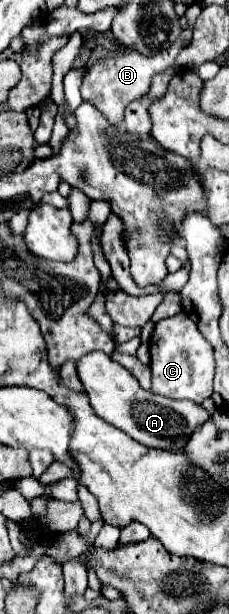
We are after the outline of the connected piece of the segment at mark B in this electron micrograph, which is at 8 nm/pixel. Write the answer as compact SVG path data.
M192 25L186 27L180 33L180 37L174 41L174 45L170 49L162 51L162 53L156 53L152 57L144 57L140 53L132 53L132 49L126 49L122 53L100 59L92 67L88 67L88 73L86 73L84 83L82 83L82 99L96 105L104 113L104 117L108 117L108 121L112 121L116 125L122 123L126 105L140 99L140 97L144 97L150 91L152 77L156 73L162 73L162 71L170 69L174 65L174 59L180 55L180 51L188 47L190 39L192 39Z

